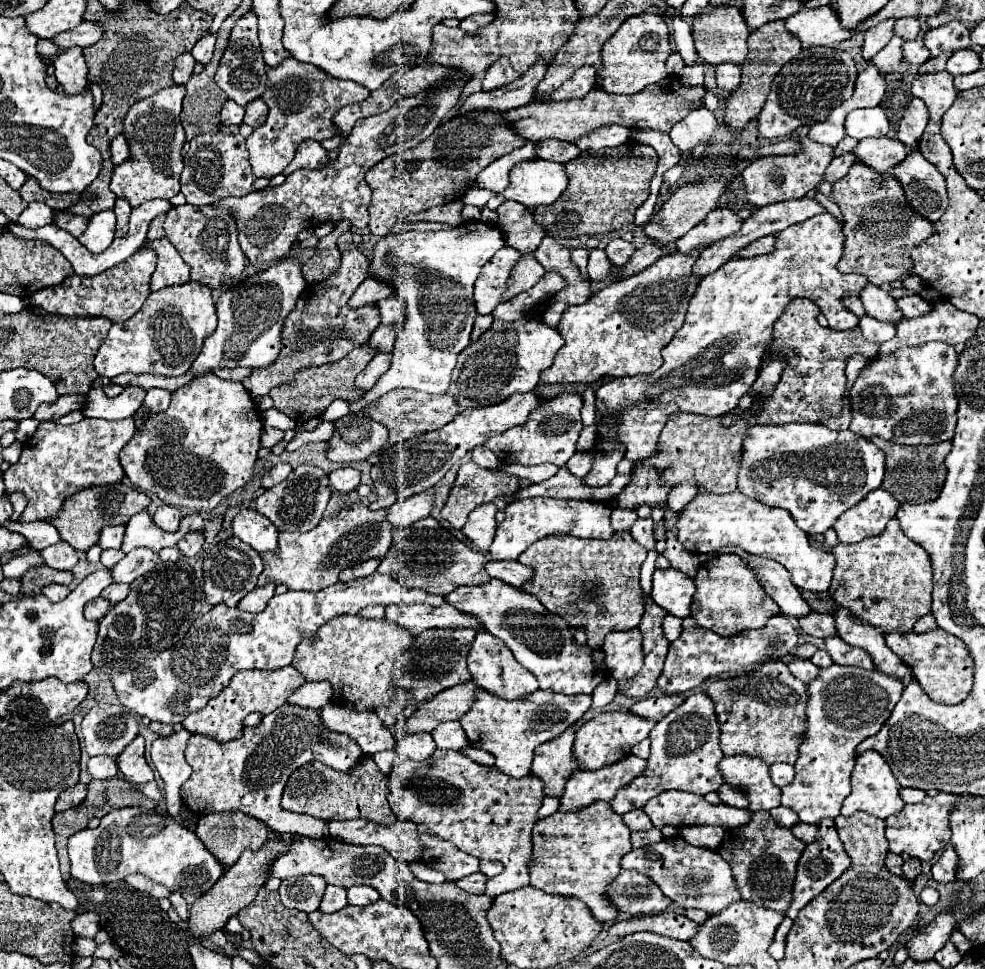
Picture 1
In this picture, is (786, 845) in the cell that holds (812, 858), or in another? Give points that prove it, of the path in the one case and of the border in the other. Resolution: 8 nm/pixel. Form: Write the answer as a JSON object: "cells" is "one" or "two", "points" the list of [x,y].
{"cells":"two","points":[[786,915],[790,904],[793,902],[793,887],[795,886],[797,865],[806,844]]}

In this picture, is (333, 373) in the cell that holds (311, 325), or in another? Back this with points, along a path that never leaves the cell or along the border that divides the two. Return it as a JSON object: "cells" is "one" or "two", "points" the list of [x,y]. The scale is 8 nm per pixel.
{"cells":"two","points":[[269,395],[275,387],[292,382],[299,371],[309,367],[321,367],[321,365],[340,361],[355,347],[367,344]]}

